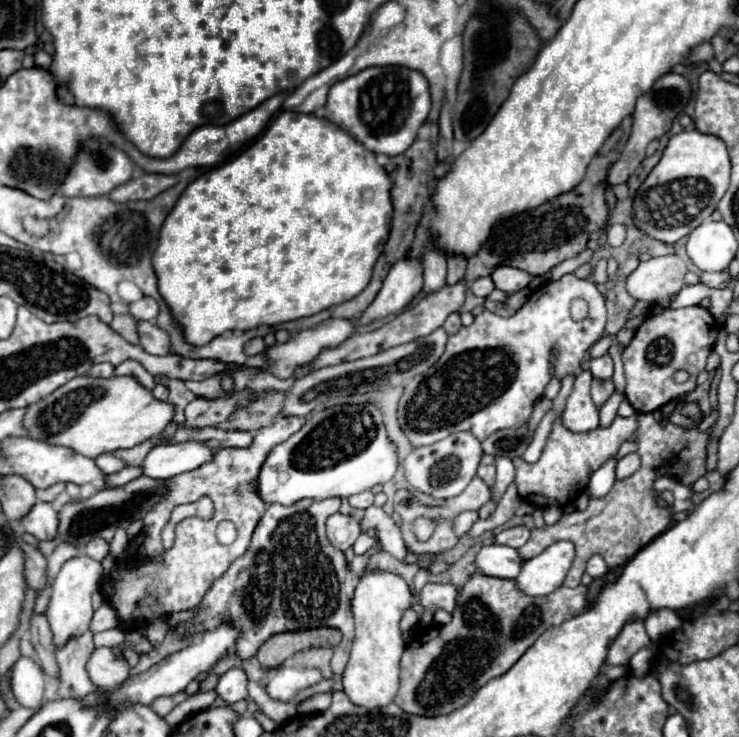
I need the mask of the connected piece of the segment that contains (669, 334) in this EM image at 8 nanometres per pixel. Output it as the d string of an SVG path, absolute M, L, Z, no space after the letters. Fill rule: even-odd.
M704 307L666 309L656 315L648 315L638 327L632 343L624 349L624 375L626 375L626 399L638 413L652 413L664 407L672 399L682 399L696 389L696 377L706 367L706 359L716 343L720 325ZM684 369L690 379L684 383L674 381L674 373Z

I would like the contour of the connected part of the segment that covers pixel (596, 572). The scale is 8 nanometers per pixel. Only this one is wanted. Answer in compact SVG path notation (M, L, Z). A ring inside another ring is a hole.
M594 555L590 557L590 561L586 563L586 573L592 575L592 577L602 577L606 573L606 561L600 557L600 555Z

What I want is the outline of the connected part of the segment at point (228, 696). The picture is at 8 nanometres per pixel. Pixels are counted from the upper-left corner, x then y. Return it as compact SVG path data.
M230 669L220 677L216 693L220 699L224 699L226 705L232 705L232 703L248 697L246 683L248 683L248 677L242 669Z

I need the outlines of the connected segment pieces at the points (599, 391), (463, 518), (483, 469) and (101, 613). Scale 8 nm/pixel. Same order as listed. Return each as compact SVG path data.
M592 381L592 401L600 409L608 397L614 393L614 383L612 381Z
M466 511L460 513L460 515L454 519L454 531L456 531L457 537L466 534L466 531L468 531L468 529L470 529L479 518L478 512Z
M480 465L478 468L478 477L484 479L484 483L494 489L494 479L496 479L496 467L494 465Z
M104 601L100 605L100 609L96 609L94 617L92 617L92 623L90 623L90 631L92 633L98 633L98 631L106 631L106 629L114 629L118 627L118 613L112 605L108 605L108 601Z

